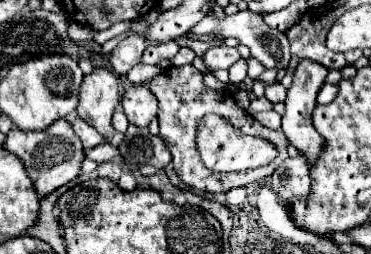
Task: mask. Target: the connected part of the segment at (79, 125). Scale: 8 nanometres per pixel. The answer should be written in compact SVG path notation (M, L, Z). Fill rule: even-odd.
M75 118L71 126L73 126L75 134L81 138L85 150L95 148L97 144L103 144L103 142L105 142L105 138L103 138L103 136L101 136L93 126L89 126L89 124L87 124L85 120L81 120L81 118Z

